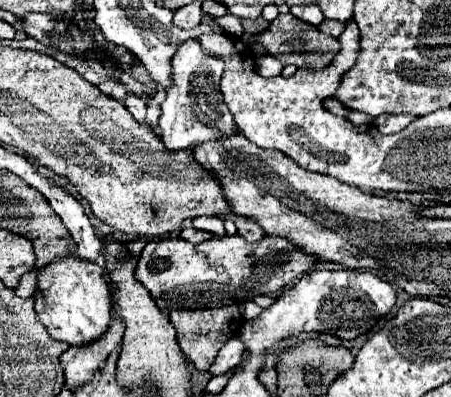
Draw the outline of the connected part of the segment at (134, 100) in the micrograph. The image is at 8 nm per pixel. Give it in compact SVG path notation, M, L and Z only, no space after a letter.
M127 93L127 101L129 101L129 111L135 115L135 119L139 121L139 123L145 123L145 125L151 125L149 123L149 119L145 117L145 101L141 99L141 97L137 97L137 95L133 95L133 93Z

